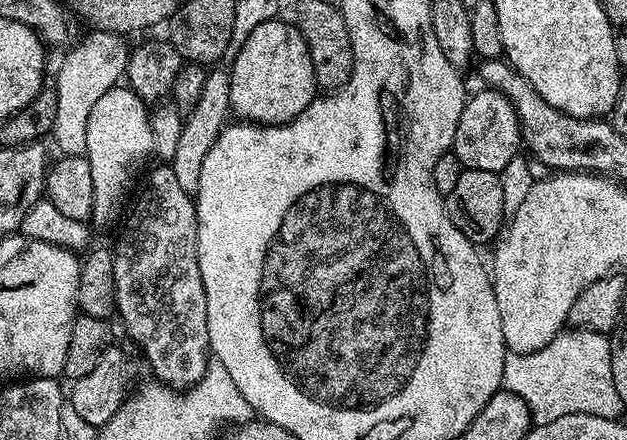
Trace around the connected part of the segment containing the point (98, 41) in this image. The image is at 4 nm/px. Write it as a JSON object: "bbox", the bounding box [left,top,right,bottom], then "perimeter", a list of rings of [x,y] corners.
{"bbox":[51,30,131,156],"perimeter":[[[96,30],[88,34],[90,36],[83,37],[79,42],[77,40],[68,49],[70,52],[62,58],[57,68],[57,105],[51,140],[57,143],[58,153],[67,156],[85,156],[87,118],[91,118],[91,109],[95,107],[95,102],[99,102],[99,98],[103,98],[103,94],[107,94],[107,90],[122,83],[125,68],[129,65],[131,48],[125,45],[124,35]]]}

